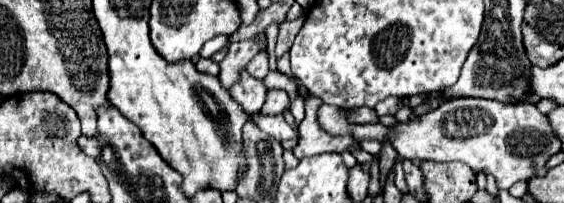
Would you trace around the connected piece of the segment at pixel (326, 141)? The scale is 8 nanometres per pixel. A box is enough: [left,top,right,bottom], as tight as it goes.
[293,95,381,159]

